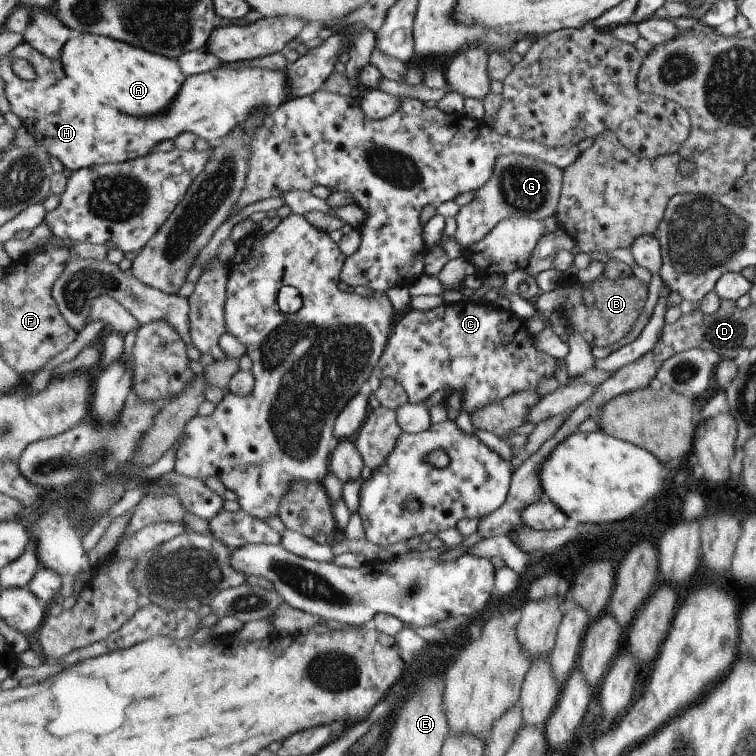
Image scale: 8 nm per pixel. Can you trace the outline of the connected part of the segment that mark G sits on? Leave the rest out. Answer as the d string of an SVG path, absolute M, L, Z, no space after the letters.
M503 155L488 182L476 190L472 201L460 207L455 216L457 230L453 237L460 242L467 255L473 245L509 217L527 217L540 221L553 216L557 218L563 195L564 170L561 167L534 156Z

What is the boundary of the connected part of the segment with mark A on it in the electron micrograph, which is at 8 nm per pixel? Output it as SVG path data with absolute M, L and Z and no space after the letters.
M90 32L74 33L63 47L60 59L67 76L73 76L75 82L79 82L89 94L93 94L103 104L113 105L113 108L136 117L154 117L164 113L176 101L188 77L181 70L178 60L110 36Z

